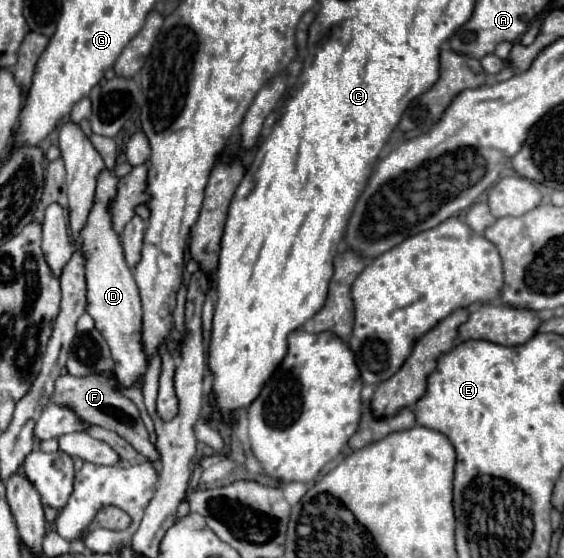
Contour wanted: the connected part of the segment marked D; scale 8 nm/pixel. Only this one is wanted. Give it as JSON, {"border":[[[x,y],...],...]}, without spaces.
{"border":[[[103,169],[97,175],[97,189],[91,213],[87,217],[85,227],[79,233],[81,253],[85,259],[85,279],[87,279],[87,313],[95,321],[95,329],[103,335],[111,349],[111,357],[115,361],[115,377],[125,387],[141,387],[139,377],[147,371],[147,357],[141,345],[141,301],[139,289],[135,285],[133,273],[125,263],[121,237],[113,229],[111,203],[117,195],[119,177]]]}

